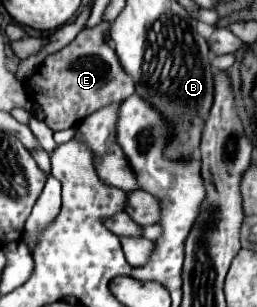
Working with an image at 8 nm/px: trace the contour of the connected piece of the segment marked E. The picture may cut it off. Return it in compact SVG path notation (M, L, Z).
M102 21L94 29L82 29L78 37L60 49L54 55L48 55L42 67L24 83L28 93L34 91L34 101L44 109L46 113L46 125L52 131L70 129L82 121L82 117L88 117L90 113L112 105L122 103L130 95L134 95L134 81L122 73L120 61L106 41L106 31L110 25Z

